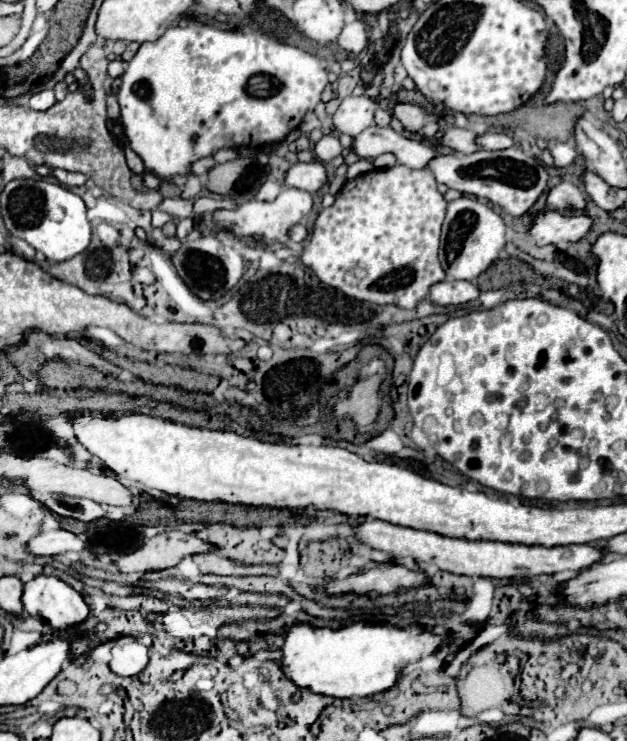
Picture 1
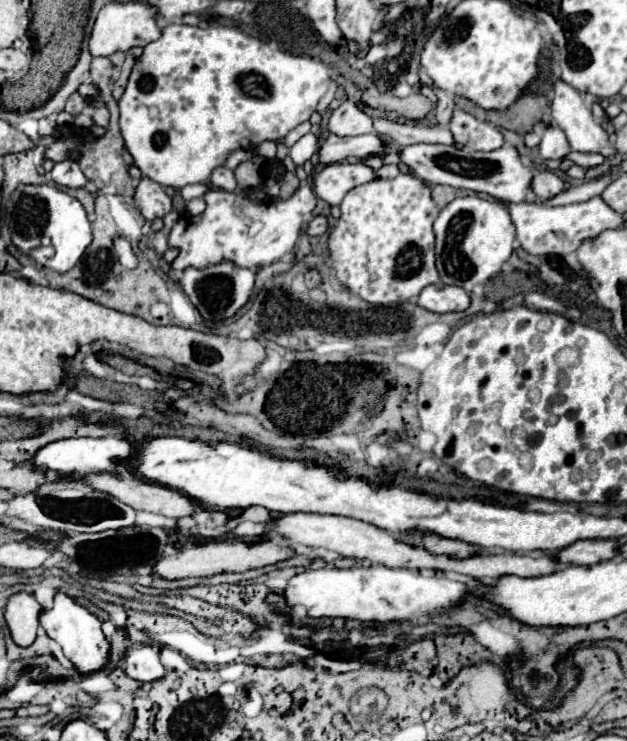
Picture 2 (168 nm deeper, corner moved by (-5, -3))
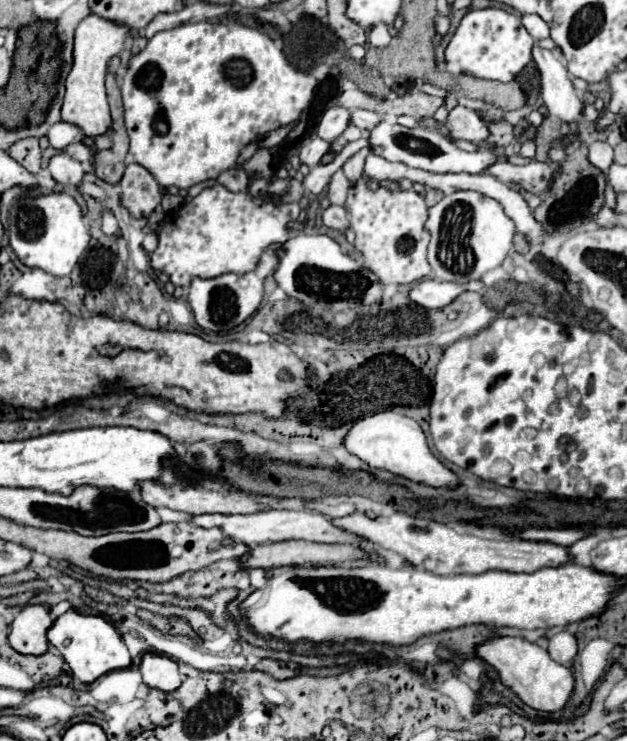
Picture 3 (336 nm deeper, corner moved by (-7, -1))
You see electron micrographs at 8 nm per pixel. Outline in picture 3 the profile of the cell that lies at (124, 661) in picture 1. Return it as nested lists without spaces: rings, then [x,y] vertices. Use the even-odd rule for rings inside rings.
[[[147,653],[143,657],[139,669],[143,675],[143,683],[153,687],[153,689],[159,689],[163,693],[171,693],[171,691],[179,689],[179,685],[181,685],[177,661],[173,661],[167,655]]]

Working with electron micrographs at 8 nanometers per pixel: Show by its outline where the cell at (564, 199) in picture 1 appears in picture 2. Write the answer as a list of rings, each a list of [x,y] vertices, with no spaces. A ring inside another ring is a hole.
[[[543,171],[543,173],[537,173],[535,179],[533,179],[533,185],[531,185],[533,193],[541,199],[553,199],[555,195],[559,195],[561,191],[565,191],[565,183],[551,171]]]

